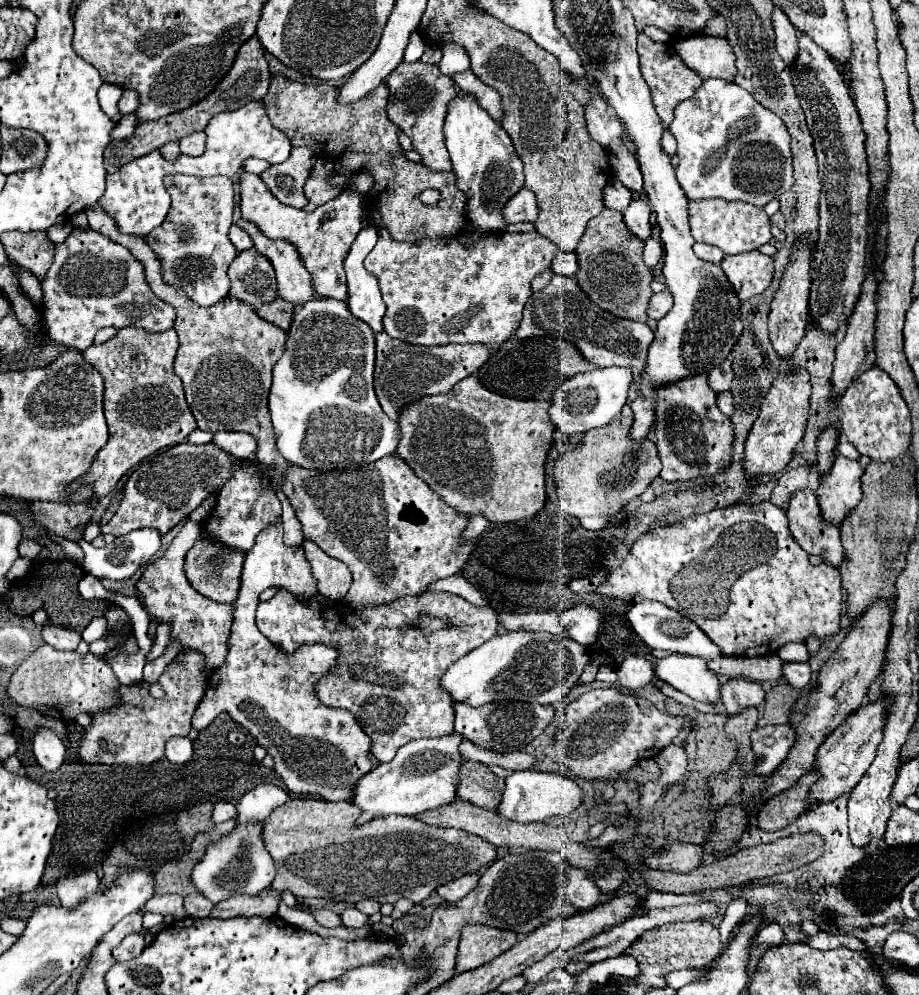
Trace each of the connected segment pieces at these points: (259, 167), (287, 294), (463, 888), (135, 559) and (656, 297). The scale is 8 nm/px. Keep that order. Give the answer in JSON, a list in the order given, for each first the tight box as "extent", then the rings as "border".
[{"extent":[244,159,270,175],"border":[[[248,159],[248,161],[244,163],[244,169],[246,169],[248,173],[254,173],[254,175],[262,175],[268,167],[270,167],[270,163],[268,163],[268,161],[260,161],[260,159]]]},{"extent":[236,219,320,305],"border":[[[246,219],[236,221],[236,225],[250,233],[250,237],[256,245],[256,251],[262,253],[264,257],[268,257],[270,263],[274,265],[276,281],[278,281],[278,295],[284,301],[290,301],[294,305],[304,305],[306,301],[314,301],[316,297],[320,297],[312,289],[312,275],[304,269],[294,245],[280,241],[280,239],[272,241],[272,239],[264,237],[260,233],[260,229]]]},{"extent":[436,875,480,901],"border":[[[464,875],[464,877],[458,877],[458,879],[454,879],[454,881],[448,881],[448,883],[444,883],[444,885],[440,885],[436,891],[438,891],[438,895],[442,897],[442,899],[446,899],[446,901],[458,901],[458,899],[462,899],[462,897],[466,897],[476,885],[478,885],[478,881],[480,881],[480,875]]]},{"extent":[80,527,162,581],"border":[[[142,527],[142,529],[130,531],[128,535],[116,537],[110,545],[104,545],[100,549],[94,549],[84,539],[80,539],[80,545],[86,553],[84,569],[90,575],[94,575],[98,579],[116,579],[116,581],[120,581],[120,579],[130,579],[142,565],[150,563],[156,557],[156,553],[162,547],[162,533],[158,529],[152,529],[152,527]]]},{"extent":[648,293,672,321],"border":[[[654,293],[648,305],[648,317],[660,321],[672,309],[672,295],[670,293]]]}]

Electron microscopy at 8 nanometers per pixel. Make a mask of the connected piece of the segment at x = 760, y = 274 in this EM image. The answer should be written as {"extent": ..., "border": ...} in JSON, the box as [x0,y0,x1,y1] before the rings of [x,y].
{"extent":[722,251,774,301],"border":[[[760,251],[726,255],[722,259],[722,269],[740,301],[748,301],[750,297],[764,293],[772,283],[774,273],[772,259]]]}

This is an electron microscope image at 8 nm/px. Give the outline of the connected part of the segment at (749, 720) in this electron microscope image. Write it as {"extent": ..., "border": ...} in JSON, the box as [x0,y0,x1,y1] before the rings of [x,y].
{"extent":[726,709,758,759],"border":[[[746,709],[746,713],[738,713],[736,717],[730,717],[726,723],[726,733],[730,733],[730,739],[736,739],[740,743],[738,759],[752,755],[750,753],[750,731],[756,727],[758,721],[758,709]]]}

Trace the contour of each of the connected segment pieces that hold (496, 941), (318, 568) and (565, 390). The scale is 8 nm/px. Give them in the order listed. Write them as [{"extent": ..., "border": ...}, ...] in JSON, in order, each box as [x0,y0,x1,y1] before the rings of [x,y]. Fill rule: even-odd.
[{"extent":[456,925,516,973],"border":[[[464,925],[456,957],[456,973],[464,973],[492,961],[514,943],[516,935],[510,931],[492,929],[486,925]]]},{"extent":[304,539,352,599],"border":[[[304,539],[304,551],[306,551],[306,559],[312,565],[312,575],[318,579],[320,595],[328,599],[342,599],[352,583],[352,575],[348,567],[342,561],[324,555],[314,541]]]},{"extent":[548,367,632,435],"border":[[[604,367],[590,373],[578,373],[576,377],[564,381],[552,394],[552,405],[548,410],[550,419],[556,429],[566,435],[576,435],[594,427],[604,427],[626,405],[630,383],[632,369],[628,367]]]}]

